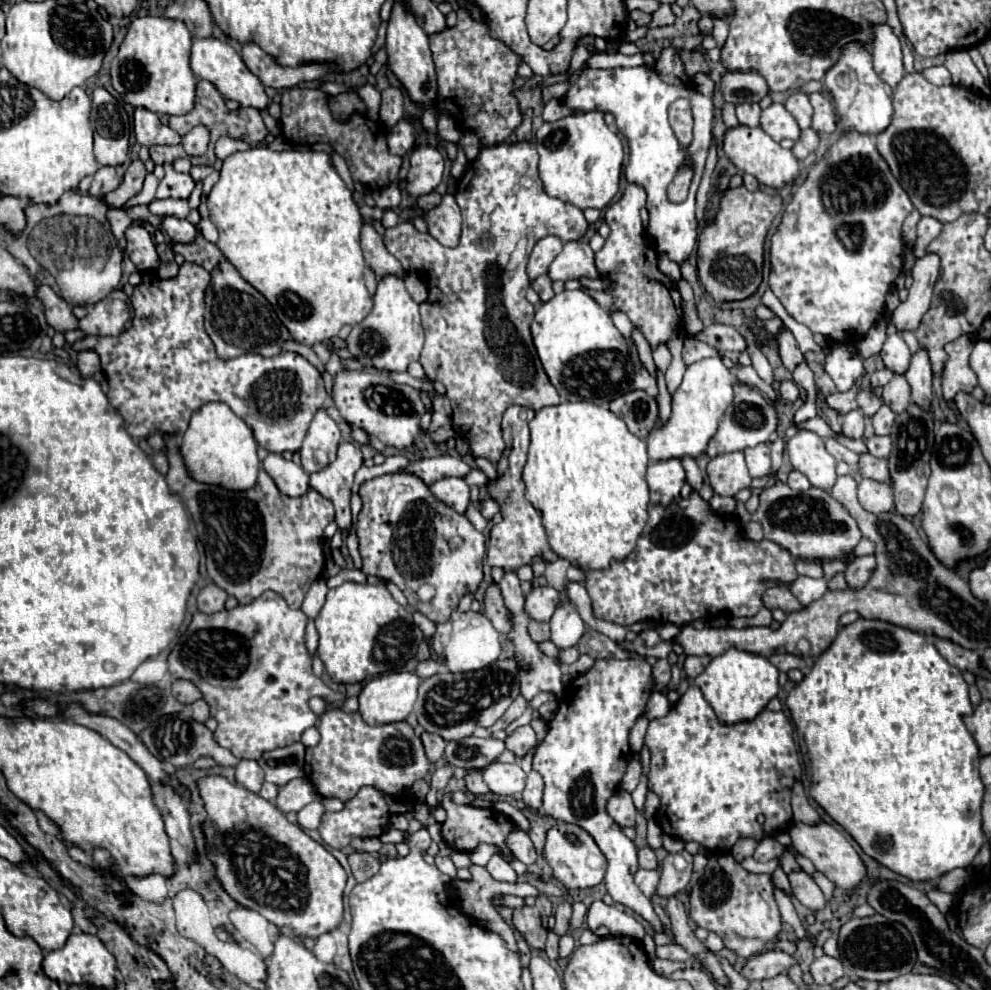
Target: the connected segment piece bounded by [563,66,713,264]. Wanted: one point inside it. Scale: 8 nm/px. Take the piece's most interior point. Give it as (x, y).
(637, 98)

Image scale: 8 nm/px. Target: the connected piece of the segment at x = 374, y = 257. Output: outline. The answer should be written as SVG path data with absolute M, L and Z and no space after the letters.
M365 218L363 220L363 228L361 228L361 248L363 248L363 256L365 256L365 262L375 270L377 274L377 280L381 280L383 276L387 274L395 274L395 276L405 276L405 270L401 268L399 260L393 258L381 236L377 234L375 226L373 226L373 220L371 218Z

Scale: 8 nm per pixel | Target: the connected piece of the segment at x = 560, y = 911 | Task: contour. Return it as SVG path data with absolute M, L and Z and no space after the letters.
M563 900L563 902L557 906L557 910L555 910L555 920L557 920L557 924L555 924L555 932L557 932L559 936L567 934L567 926L569 926L571 912L573 912L573 904L567 902L567 900Z

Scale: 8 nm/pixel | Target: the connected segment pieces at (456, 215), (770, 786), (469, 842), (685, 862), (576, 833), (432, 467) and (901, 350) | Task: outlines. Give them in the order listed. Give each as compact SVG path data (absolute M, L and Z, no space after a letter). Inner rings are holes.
M445 194L441 204L425 212L429 234L443 246L457 246L461 236L461 212L453 194Z
M691 684L679 702L671 706L667 716L649 722L645 746L651 752L649 790L661 800L655 822L665 834L685 842L699 842L711 852L729 852L731 846L743 836L761 838L763 834L773 834L787 828L791 820L791 788L801 776L801 764L793 740L793 728L783 712L771 712L765 708L753 720L725 724L703 698L699 686ZM759 814L765 814L765 826L757 824Z
M451 794L443 796L441 806L447 812L447 818L441 826L441 838L443 842L455 850L455 852L473 852L479 844L493 844L497 846L501 852L501 858L507 862L513 862L515 856L509 852L509 848L505 848L505 836L509 836L509 828L513 828L513 822L503 816L501 812L493 810L493 808L477 808L477 806L467 806L467 804L457 804L453 802Z
M683 850L677 854L667 854L661 864L661 882L657 886L657 894L667 898L681 892L693 874L693 856Z
M557 822L547 830L547 842L545 842L545 860L549 862L553 876L563 882L567 888L589 888L597 886L603 882L607 860L597 848L595 840L577 824L567 824L567 822Z
M445 454L445 456L415 460L411 466L405 468L405 472L419 476L429 486L445 476L465 478L471 472L471 466L459 454Z
M891 332L887 336L883 350L881 350L881 358L883 358L883 364L891 368L895 374L903 374L909 368L911 352L899 332Z

